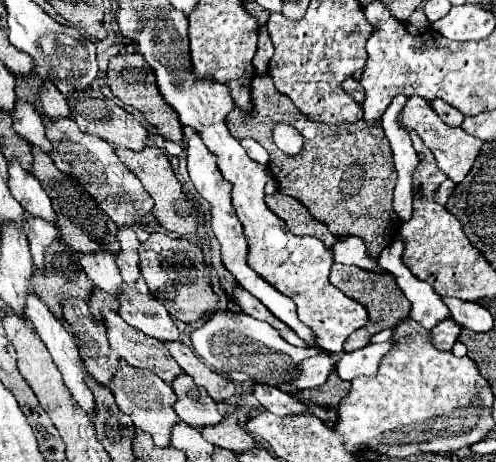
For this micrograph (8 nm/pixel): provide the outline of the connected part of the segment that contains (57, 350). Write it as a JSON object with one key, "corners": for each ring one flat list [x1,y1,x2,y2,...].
{"corners":[[30,295,30,297,28,297,26,317,28,317,28,321,36,327,36,333,38,333,38,337,44,341,44,345,48,347,48,353,52,355,54,363,58,363,58,369,60,369,60,373,62,373,62,377,64,377,64,383,66,383,66,387,70,389,72,397,74,397,74,399,78,401,78,405,86,411,86,415,90,417,90,421,94,421,94,419,96,419,96,401,94,401,94,395,90,393,90,387,84,383,84,381,86,381,86,375,88,375,88,369,86,369,86,363,82,361,82,357,80,357,80,353,78,353,78,345,76,345,74,337,62,327,62,323,50,313,50,309,48,309,48,307,40,301,40,297,36,297,36,295]]}

